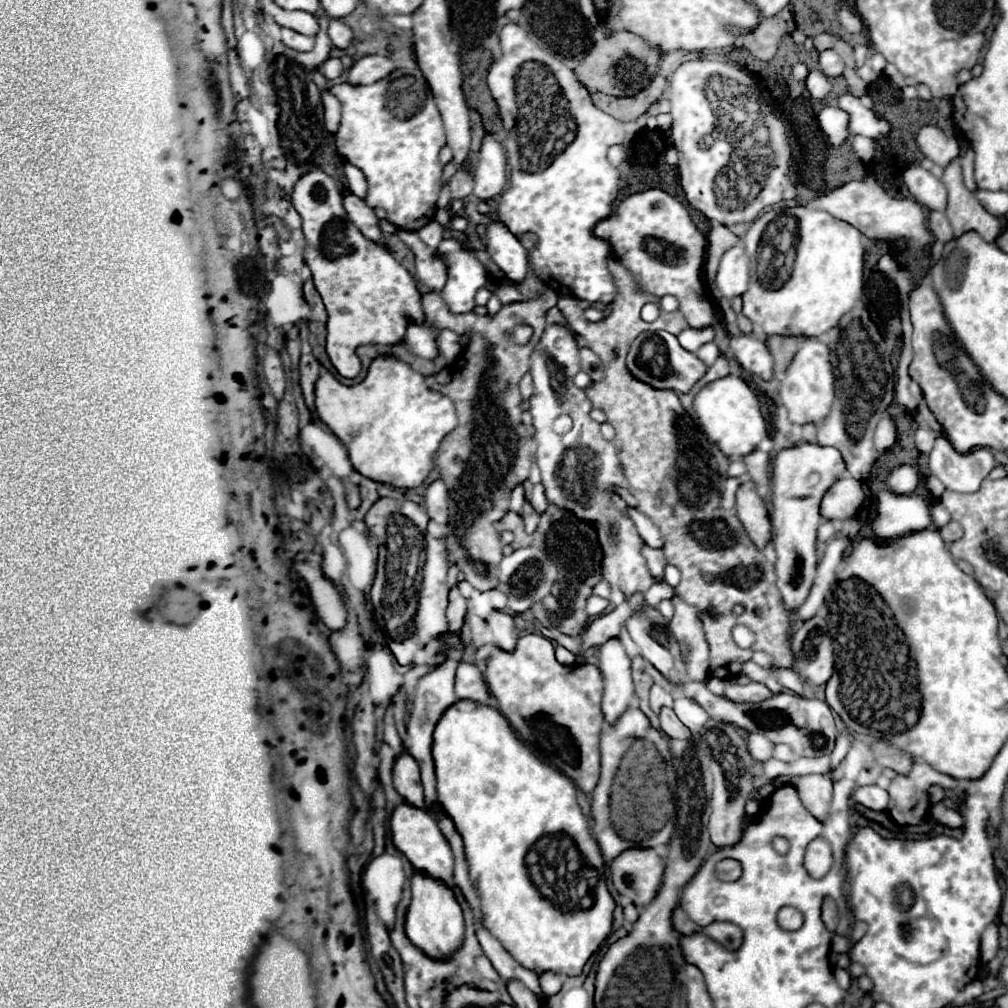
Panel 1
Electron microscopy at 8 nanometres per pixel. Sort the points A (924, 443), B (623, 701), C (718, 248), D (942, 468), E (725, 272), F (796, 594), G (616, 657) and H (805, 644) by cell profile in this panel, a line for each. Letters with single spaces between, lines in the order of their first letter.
A
B G
C
D
E
F
H

